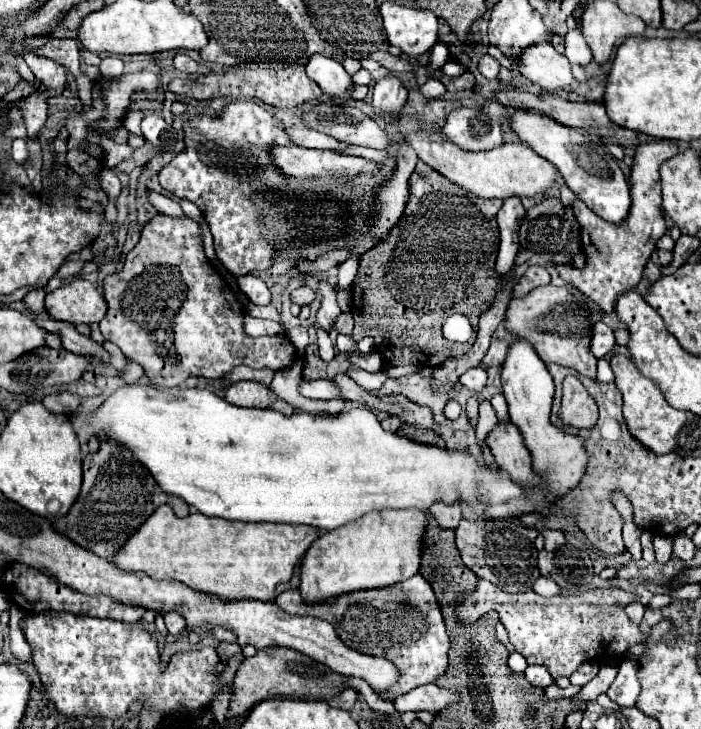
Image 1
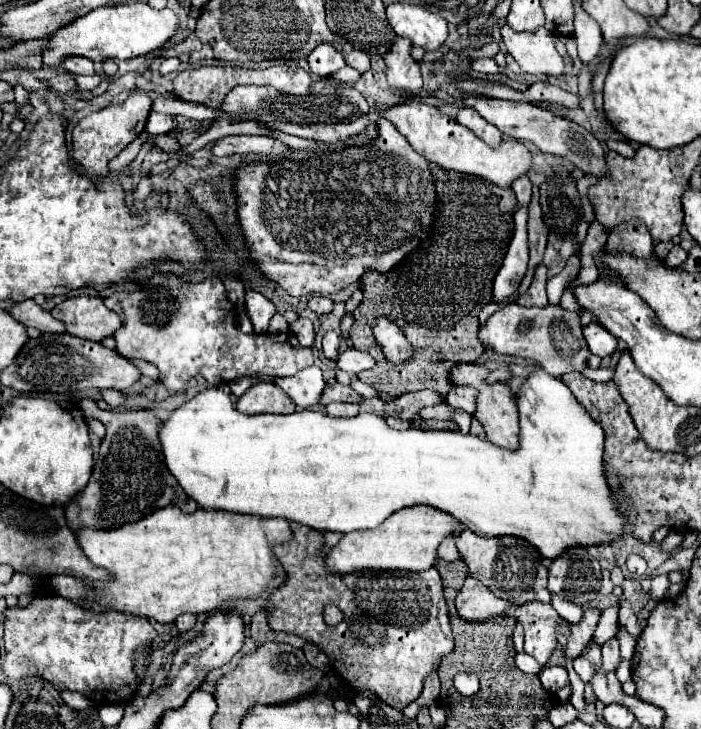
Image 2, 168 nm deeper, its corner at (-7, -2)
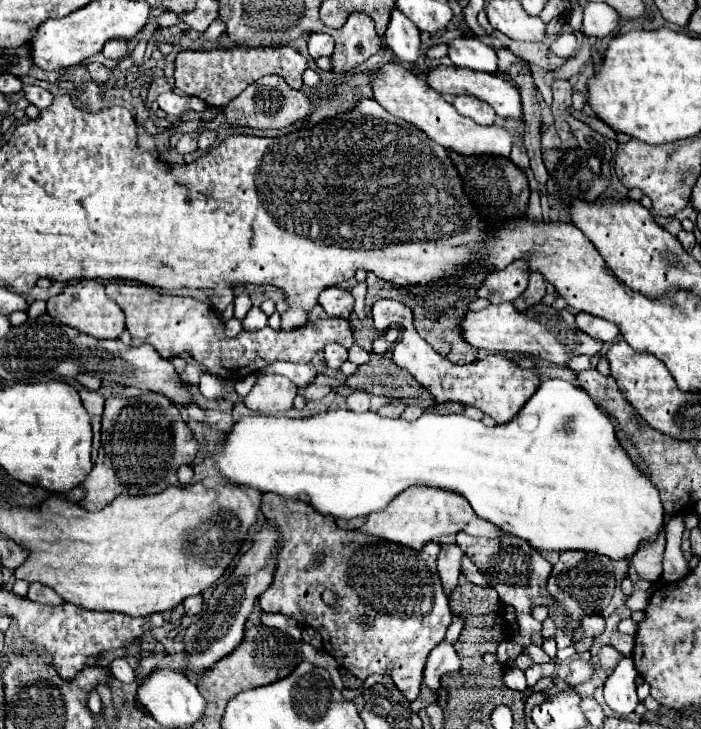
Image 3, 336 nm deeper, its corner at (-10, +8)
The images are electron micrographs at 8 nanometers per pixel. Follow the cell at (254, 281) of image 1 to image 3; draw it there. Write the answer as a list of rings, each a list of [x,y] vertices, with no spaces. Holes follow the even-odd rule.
[[[252,306],[244,318],[244,330],[260,330],[266,326],[268,316],[262,312],[260,306]]]

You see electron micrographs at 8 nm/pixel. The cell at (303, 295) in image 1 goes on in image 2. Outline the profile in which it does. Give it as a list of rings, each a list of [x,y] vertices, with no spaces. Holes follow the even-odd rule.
[[[313,296],[309,298],[309,308],[315,312],[315,314],[329,314],[333,312],[333,300],[327,298],[327,296]]]

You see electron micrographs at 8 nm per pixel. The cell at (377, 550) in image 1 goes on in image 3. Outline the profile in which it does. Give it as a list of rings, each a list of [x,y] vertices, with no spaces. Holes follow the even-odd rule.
[[[412,486],[408,490],[404,490],[400,496],[396,496],[386,510],[370,514],[364,522],[362,528],[358,528],[364,534],[372,534],[372,536],[380,536],[388,542],[394,544],[402,544],[406,548],[412,550],[420,550],[424,548],[424,544],[428,542],[438,542],[442,536],[446,534],[456,534],[456,532],[466,532],[472,536],[486,536],[486,538],[494,538],[498,534],[502,534],[502,530],[498,530],[496,526],[492,526],[490,522],[478,518],[474,514],[474,510],[470,508],[468,500],[464,500],[462,496],[454,494],[454,492],[444,492],[444,490],[436,490],[436,488],[422,488],[422,486]]]

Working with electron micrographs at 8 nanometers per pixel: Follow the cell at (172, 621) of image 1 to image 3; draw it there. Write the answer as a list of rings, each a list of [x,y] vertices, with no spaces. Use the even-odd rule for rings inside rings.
[[[190,596],[188,600],[184,600],[184,610],[188,616],[202,612],[202,596]]]

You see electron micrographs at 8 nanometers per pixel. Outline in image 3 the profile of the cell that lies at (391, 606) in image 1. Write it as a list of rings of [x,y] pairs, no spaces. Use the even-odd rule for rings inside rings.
[[[264,494],[262,514],[282,536],[276,552],[274,580],[258,598],[262,610],[270,614],[284,614],[298,620],[298,624],[304,628],[314,628],[322,636],[324,652],[360,680],[366,680],[372,674],[386,674],[388,666],[392,664],[390,678],[406,696],[406,700],[414,702],[420,694],[422,672],[428,654],[436,644],[442,642],[454,618],[436,570],[440,546],[436,542],[430,542],[424,546],[424,550],[416,552],[402,548],[400,544],[390,544],[386,540],[360,534],[356,530],[340,530],[336,528],[332,516],[322,516],[314,512],[314,508],[298,500],[282,498],[278,494]],[[322,552],[322,560],[316,562],[316,556]],[[326,588],[338,596],[336,608],[330,608],[322,602],[322,592]]]

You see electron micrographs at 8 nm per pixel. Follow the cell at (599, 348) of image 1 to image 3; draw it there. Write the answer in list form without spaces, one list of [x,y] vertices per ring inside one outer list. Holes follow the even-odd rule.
[[[580,312],[576,314],[576,326],[586,332],[588,336],[600,340],[600,342],[614,342],[620,334],[620,330],[612,324],[612,322],[606,322],[598,316],[592,316],[592,314],[586,314],[586,312]]]

